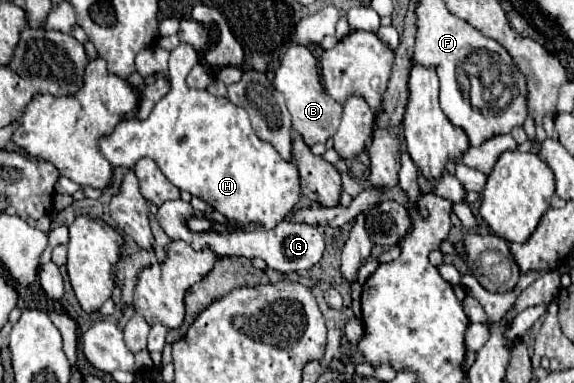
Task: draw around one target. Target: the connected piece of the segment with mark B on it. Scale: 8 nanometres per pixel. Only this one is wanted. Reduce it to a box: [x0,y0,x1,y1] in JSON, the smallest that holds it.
[273,46,341,146]

